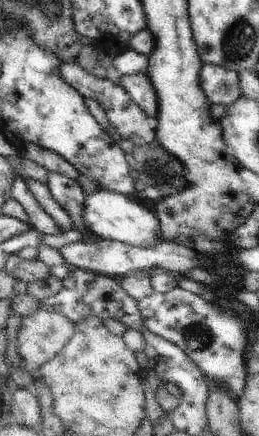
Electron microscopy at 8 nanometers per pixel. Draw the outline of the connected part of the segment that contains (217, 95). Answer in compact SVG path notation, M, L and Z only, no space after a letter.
M203 64L200 86L210 104L234 104L241 94L239 73L215 64Z

